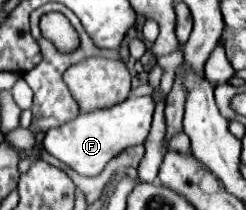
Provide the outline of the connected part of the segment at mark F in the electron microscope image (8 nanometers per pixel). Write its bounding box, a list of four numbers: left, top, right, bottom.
[44,97,154,177]

